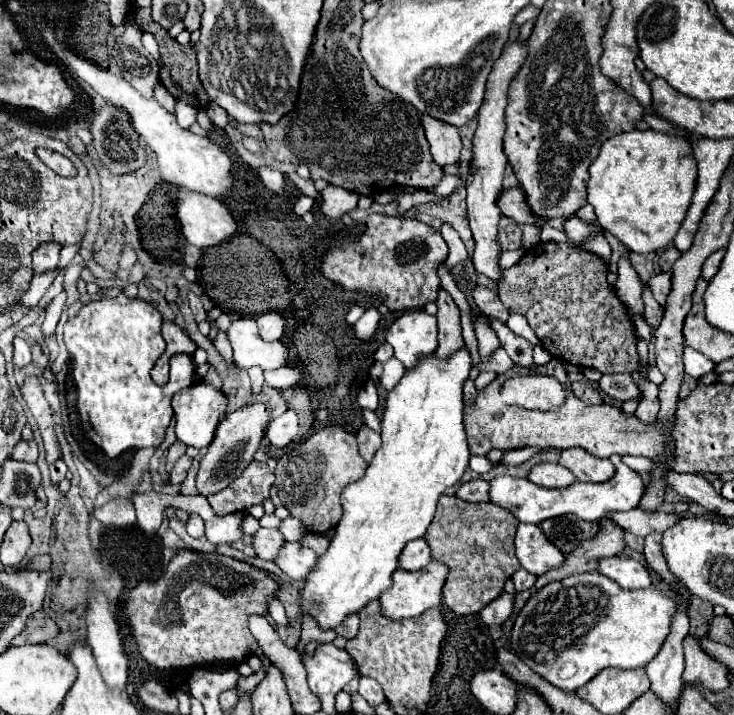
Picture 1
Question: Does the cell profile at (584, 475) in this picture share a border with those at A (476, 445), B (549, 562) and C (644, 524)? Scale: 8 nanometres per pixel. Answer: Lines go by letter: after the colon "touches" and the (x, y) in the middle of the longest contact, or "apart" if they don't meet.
A: touches (587, 451)
B: apart
C: apart

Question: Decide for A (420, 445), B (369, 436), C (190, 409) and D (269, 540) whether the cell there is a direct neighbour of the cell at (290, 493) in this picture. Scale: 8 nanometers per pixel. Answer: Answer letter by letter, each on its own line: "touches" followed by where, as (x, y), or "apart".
A: touches (342, 491)
B: touches (359, 450)
C: apart
D: apart

